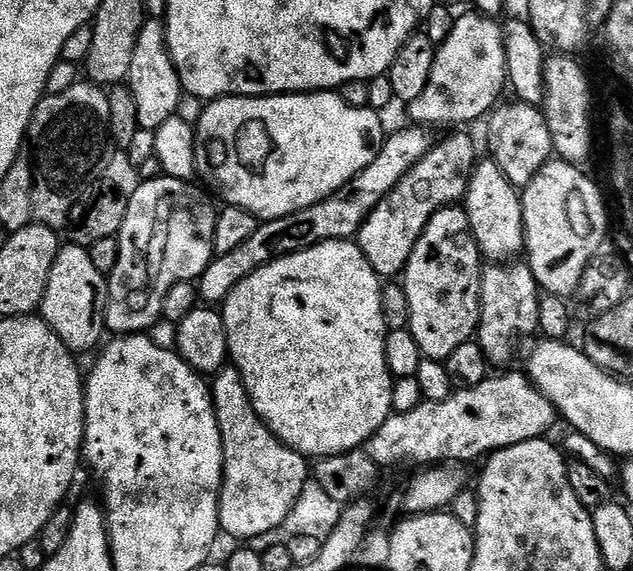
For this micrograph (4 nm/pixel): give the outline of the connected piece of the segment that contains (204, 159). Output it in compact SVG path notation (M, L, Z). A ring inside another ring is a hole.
M335 91L309 92L307 94L289 94L286 96L223 96L221 100L211 101L203 109L200 120L194 125L196 144L196 171L199 179L202 178L208 184L213 184L220 191L220 196L225 201L225 205L233 208L241 208L251 216L267 222L277 220L283 216L289 216L295 212L301 212L303 208L312 208L318 202L322 202L328 196L332 196L337 190L350 183L356 175L380 152L386 139L384 124L380 121L380 116L375 112L375 107L351 108L342 102L342 98Z

